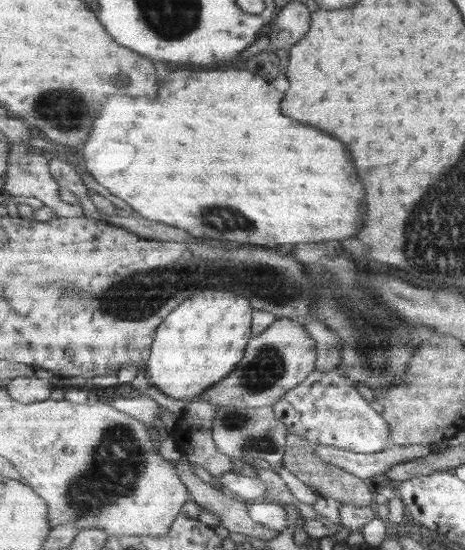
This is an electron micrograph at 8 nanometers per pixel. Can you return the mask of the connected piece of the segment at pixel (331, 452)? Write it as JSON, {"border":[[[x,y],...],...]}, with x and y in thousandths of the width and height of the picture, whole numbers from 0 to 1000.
{"border":[[[682,807],[673,827],[682,827],[690,838],[712,842],[729,853],[759,860],[768,867],[787,875],[798,875],[811,864],[824,864],[828,855],[849,844],[918,831],[918,827],[940,824],[940,807],[884,807],[860,811],[839,809],[832,816],[815,824],[763,824],[727,813]]]}

